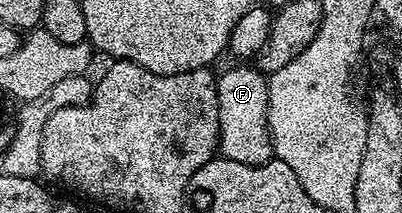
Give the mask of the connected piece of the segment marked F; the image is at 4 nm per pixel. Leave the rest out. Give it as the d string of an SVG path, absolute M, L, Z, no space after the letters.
M234 67L217 78L221 154L230 161L248 166L264 165L273 158L268 127L268 80L259 68Z

